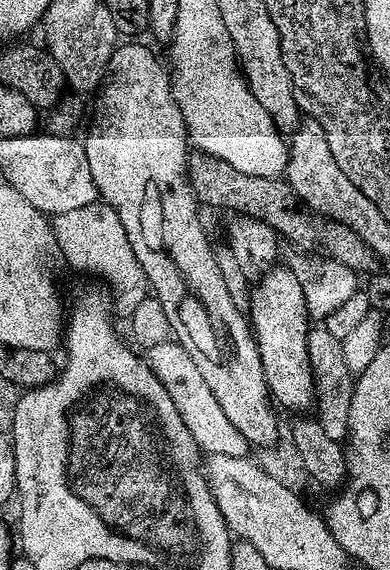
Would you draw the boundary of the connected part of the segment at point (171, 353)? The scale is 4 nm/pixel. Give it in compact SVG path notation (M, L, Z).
M175 340L154 344L147 347L146 361L154 376L158 376L158 380L166 388L166 392L170 392L174 400L174 408L178 408L186 428L190 428L190 436L194 436L194 440L205 455L217 454L242 458L249 453L249 442L244 439L242 432L238 432L238 428L234 428L234 424L230 424L226 412L222 412L218 400L214 400L214 392L210 392L202 372L198 372L198 364L194 364L186 348L182 348Z

